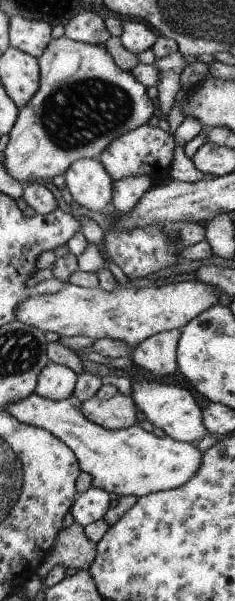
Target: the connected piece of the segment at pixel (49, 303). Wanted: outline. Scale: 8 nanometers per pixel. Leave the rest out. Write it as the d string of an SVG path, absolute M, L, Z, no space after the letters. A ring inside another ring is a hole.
M194 279L190 282L175 282L174 284L163 284L163 286L149 285L141 288L124 288L117 285L111 291L105 291L100 287L90 289L67 283L62 290L55 294L37 295L32 292L16 309L16 320L38 328L44 333L49 331L64 336L87 336L87 338L93 338L94 341L106 338L119 339L129 345L131 349L129 357L131 357L132 350L142 340L162 331L182 328L197 314L211 308L211 304L218 304L219 292L219 289Z

